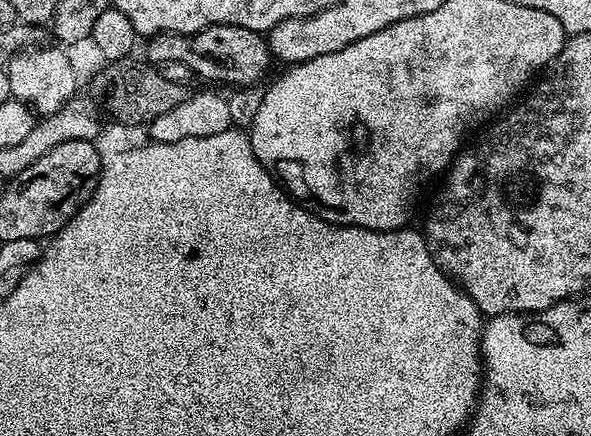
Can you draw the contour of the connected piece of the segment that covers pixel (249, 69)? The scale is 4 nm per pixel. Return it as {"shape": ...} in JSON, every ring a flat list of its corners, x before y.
{"shape":[[215,24,200,32,159,32,147,44,146,60,153,66,181,63,190,68,193,77,221,80,224,84,237,84,240,88,258,83,267,74,268,67,274,64,267,39,261,33,233,24]]}

